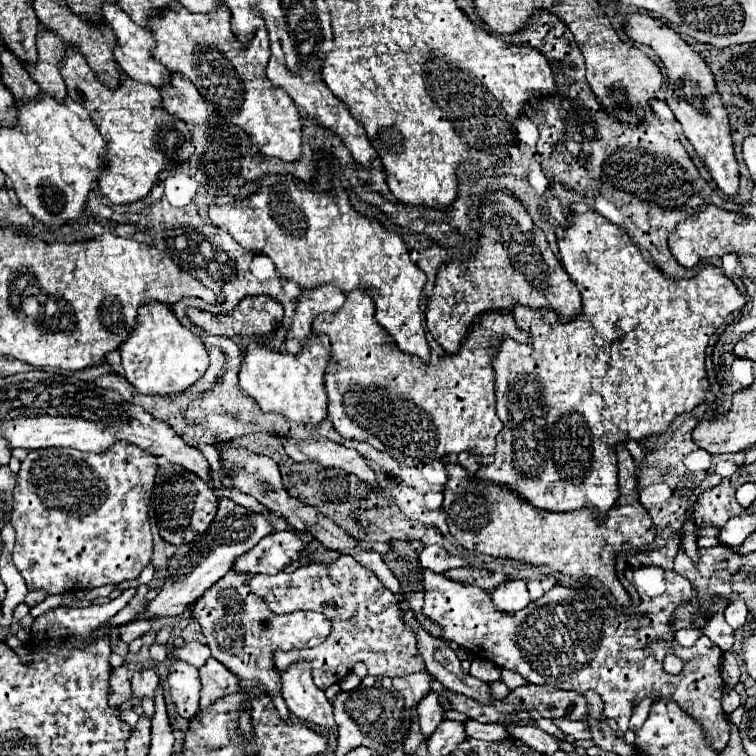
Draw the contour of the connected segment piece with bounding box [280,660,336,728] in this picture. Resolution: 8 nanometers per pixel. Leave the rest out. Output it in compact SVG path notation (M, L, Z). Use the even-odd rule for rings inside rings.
M300 660L280 672L280 690L288 710L304 722L312 722L322 728L336 728L332 716L332 704L324 692L312 682L312 664Z

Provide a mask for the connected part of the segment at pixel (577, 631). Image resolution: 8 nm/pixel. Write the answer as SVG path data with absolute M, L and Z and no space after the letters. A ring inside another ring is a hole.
M640 566L640 568L628 568L626 572L636 574L632 584L640 596L640 604L634 612L622 612L610 606L606 594L598 588L584 586L584 588L572 588L556 584L552 590L548 590L542 598L528 604L528 608L522 608L520 612L508 614L494 606L492 596L488 590L482 590L478 586L460 584L444 574L434 574L426 568L422 568L422 582L424 582L424 616L432 622L436 622L442 628L442 638L448 642L454 642L462 646L472 658L484 658L492 660L498 668L508 668L518 672L528 684L548 684L560 690L574 690L574 692L586 692L594 690L604 700L604 716L606 718L620 718L626 716L630 720L634 708L650 694L658 692L658 698L674 698L674 702L688 712L692 718L696 718L706 736L712 740L712 748L722 752L730 740L730 720L728 714L720 706L722 698L722 650L708 638L700 636L698 642L692 648L680 646L674 638L674 632L670 630L670 620L678 606L684 602L698 600L694 586L684 578L678 576L674 570L662 570L656 566ZM674 654L680 660L684 660L684 672L678 676L672 676L664 672L662 660Z

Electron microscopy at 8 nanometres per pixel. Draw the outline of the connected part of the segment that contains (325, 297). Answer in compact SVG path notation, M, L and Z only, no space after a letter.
M322 284L310 290L302 290L296 306L296 316L292 320L290 334L286 340L286 350L290 354L300 352L300 348L304 346L304 340L310 334L312 320L322 312L336 312L344 304L344 300L346 300L346 294L332 284Z

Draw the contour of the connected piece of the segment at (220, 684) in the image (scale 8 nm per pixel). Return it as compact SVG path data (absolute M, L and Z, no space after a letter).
M212 658L200 668L200 680L202 680L200 710L208 708L210 704L214 704L218 698L222 698L226 694L244 692L240 688L240 680L236 680L236 676L232 676L228 672L228 668L224 668L224 664L220 664L218 660L212 660Z

